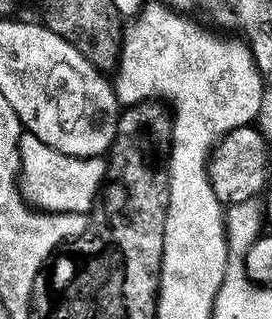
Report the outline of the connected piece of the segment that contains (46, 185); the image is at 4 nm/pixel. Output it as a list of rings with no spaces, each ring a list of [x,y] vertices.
[[[34,132],[23,133],[20,139],[20,180],[26,184],[25,195],[37,209],[56,214],[85,215],[86,210],[96,206],[100,191],[107,181],[105,162],[107,159],[102,156],[66,155],[32,133]]]

